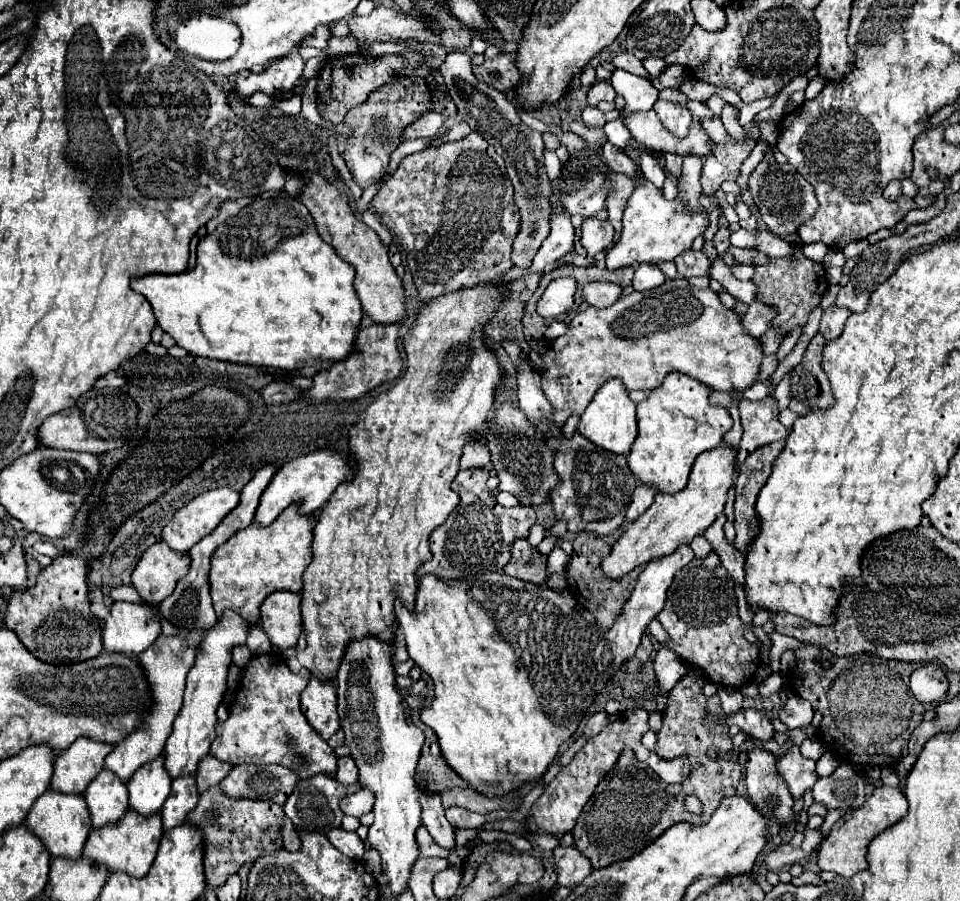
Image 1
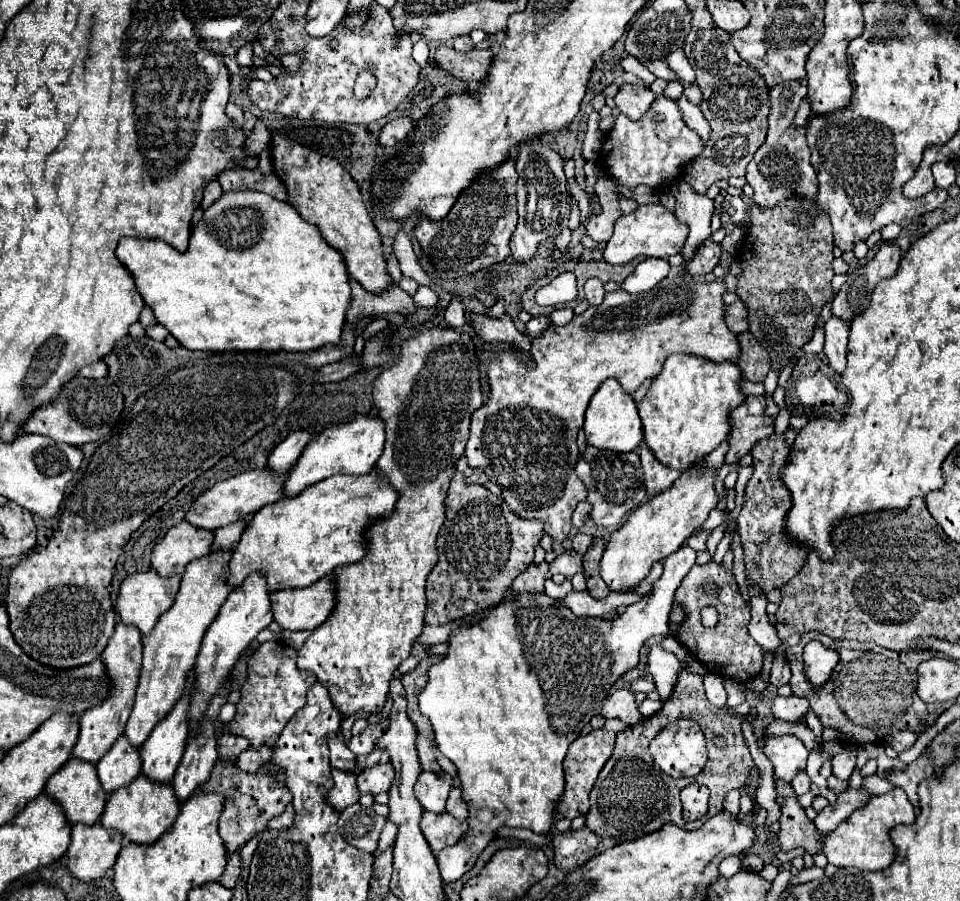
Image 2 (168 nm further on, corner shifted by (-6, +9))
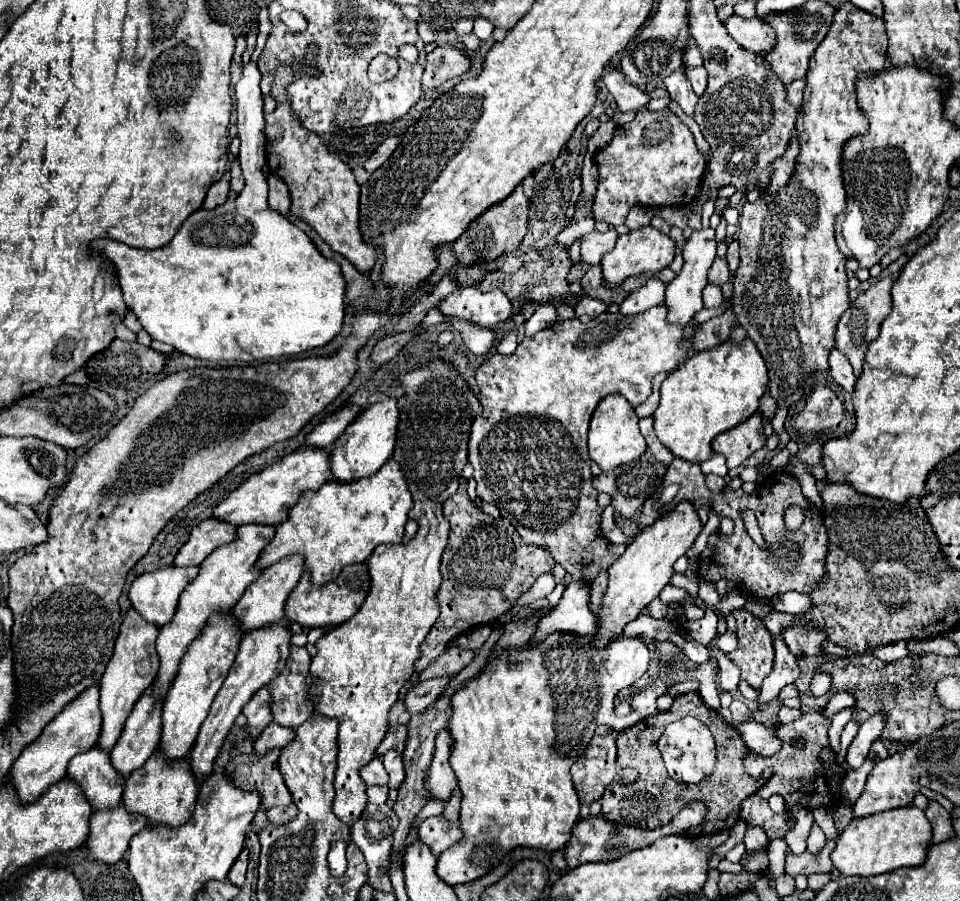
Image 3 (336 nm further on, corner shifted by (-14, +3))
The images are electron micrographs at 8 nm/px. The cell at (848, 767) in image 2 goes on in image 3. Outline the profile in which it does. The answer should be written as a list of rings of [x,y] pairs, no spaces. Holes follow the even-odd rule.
[[[874,714],[860,726],[856,738],[852,740],[852,744],[848,748],[848,756],[846,756],[846,762],[848,762],[850,768],[862,766],[862,762],[866,760],[872,744],[876,740],[880,740],[884,728],[886,728],[886,716],[884,714]]]

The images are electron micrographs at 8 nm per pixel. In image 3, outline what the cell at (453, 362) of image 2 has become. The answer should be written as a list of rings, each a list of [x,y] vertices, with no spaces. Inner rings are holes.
[[[440,360],[416,368],[414,372],[402,376],[400,382],[406,390],[406,396],[400,398],[400,424],[394,460],[400,462],[408,478],[408,488],[414,498],[410,518],[418,522],[418,534],[408,544],[381,544],[372,552],[372,556],[368,558],[368,570],[372,574],[372,590],[368,598],[352,618],[348,618],[344,624],[336,626],[316,642],[318,654],[312,658],[310,676],[306,678],[312,690],[312,698],[316,698],[314,714],[338,720],[340,746],[336,768],[336,798],[332,808],[334,814],[348,826],[360,818],[362,810],[368,804],[366,784],[360,778],[360,768],[364,768],[376,756],[376,748],[388,730],[388,712],[398,700],[400,688],[414,674],[414,662],[420,656],[418,648],[426,640],[432,624],[440,614],[436,600],[442,584],[440,556],[448,540],[448,520],[442,516],[442,504],[458,490],[458,474],[468,462],[468,430],[472,416],[480,412],[478,398],[472,394],[462,376],[458,376],[448,364]]]

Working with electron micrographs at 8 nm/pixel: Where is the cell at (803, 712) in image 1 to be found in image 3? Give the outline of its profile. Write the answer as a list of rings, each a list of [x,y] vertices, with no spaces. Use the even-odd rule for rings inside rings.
[[[780,706],[778,720],[780,720],[782,724],[788,724],[788,722],[792,722],[792,720],[798,720],[800,716],[802,716],[800,710],[796,710],[796,708],[788,708],[788,706]]]

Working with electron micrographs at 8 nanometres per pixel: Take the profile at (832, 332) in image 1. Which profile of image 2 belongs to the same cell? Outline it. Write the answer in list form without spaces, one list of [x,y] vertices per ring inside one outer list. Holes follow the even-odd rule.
[[[828,320],[826,322],[826,346],[824,354],[836,372],[842,372],[846,366],[846,344],[848,344],[848,330],[850,324],[846,320]]]

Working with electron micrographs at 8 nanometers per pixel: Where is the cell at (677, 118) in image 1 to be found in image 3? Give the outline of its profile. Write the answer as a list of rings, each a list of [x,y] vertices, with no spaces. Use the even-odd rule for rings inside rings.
[[[646,108],[624,126],[618,126],[606,148],[594,156],[598,186],[592,204],[594,222],[624,224],[634,206],[688,206],[700,188],[706,156],[698,152],[688,126],[668,108],[648,112]]]

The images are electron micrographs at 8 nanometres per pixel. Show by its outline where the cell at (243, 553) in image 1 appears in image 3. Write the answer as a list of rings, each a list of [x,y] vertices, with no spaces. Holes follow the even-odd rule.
[[[394,458],[372,476],[352,482],[328,482],[320,490],[308,490],[300,496],[288,520],[276,526],[276,536],[262,550],[256,566],[268,568],[284,556],[302,554],[312,580],[318,584],[332,582],[344,566],[364,562],[378,544],[400,544],[410,508],[412,494]]]

